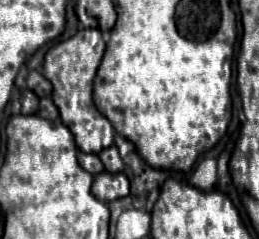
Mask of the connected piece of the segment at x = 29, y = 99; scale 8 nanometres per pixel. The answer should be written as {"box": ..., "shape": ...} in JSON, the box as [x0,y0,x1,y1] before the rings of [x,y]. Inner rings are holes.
{"box":[21,92,39,114],"shape":[[[23,92],[23,100],[21,100],[23,108],[21,108],[21,114],[35,114],[37,112],[37,106],[39,106],[39,98],[33,94],[33,92]]]}

